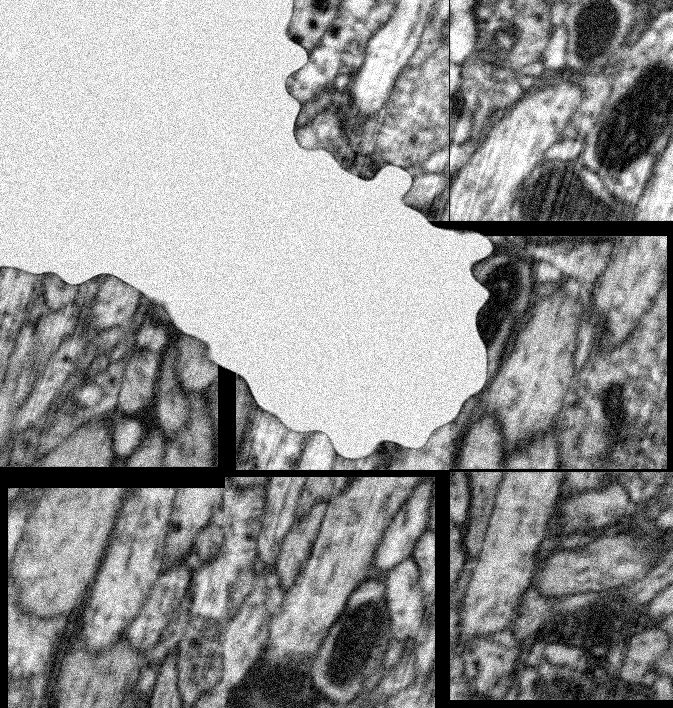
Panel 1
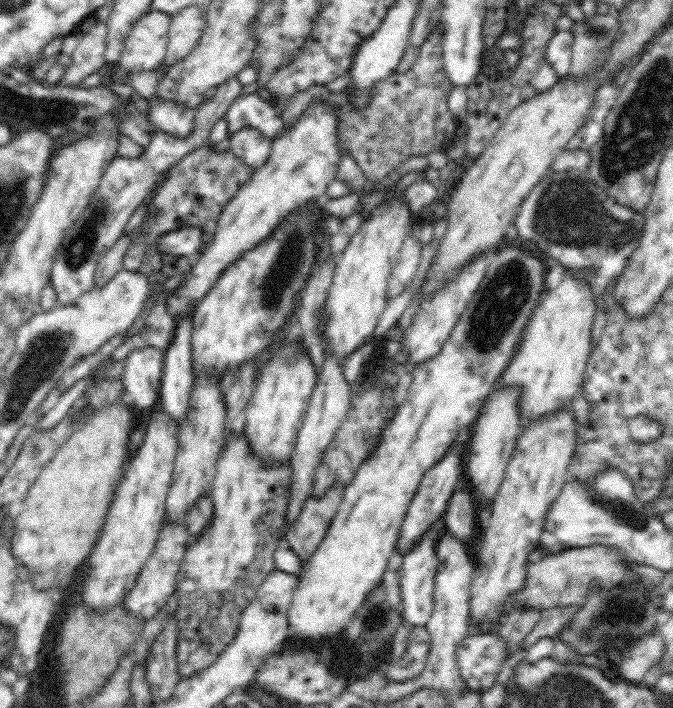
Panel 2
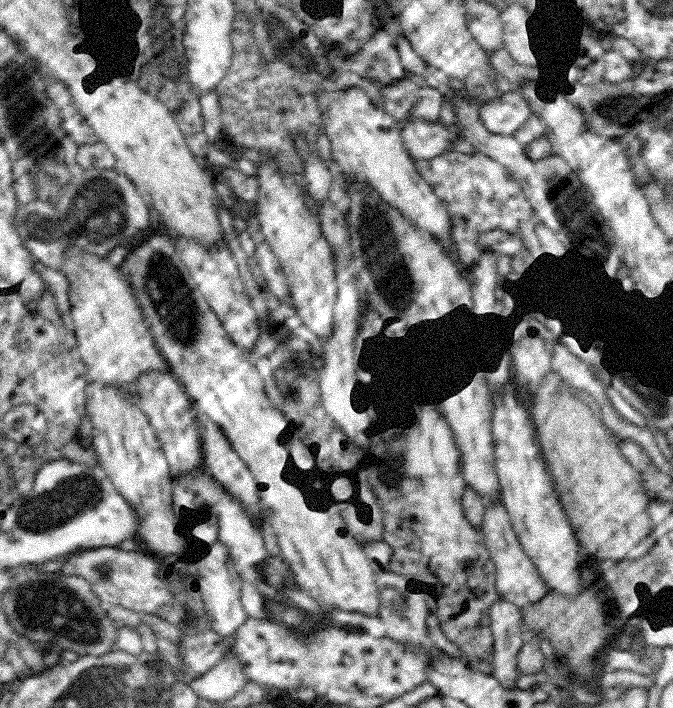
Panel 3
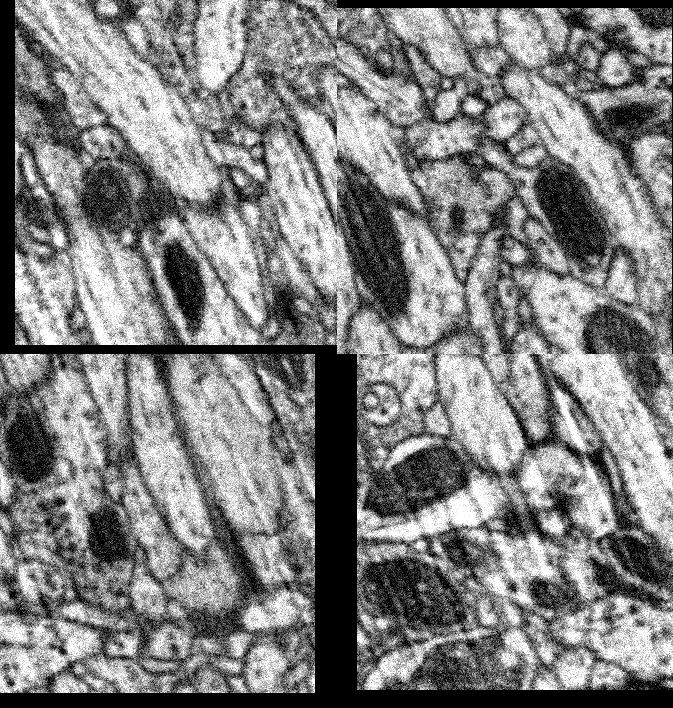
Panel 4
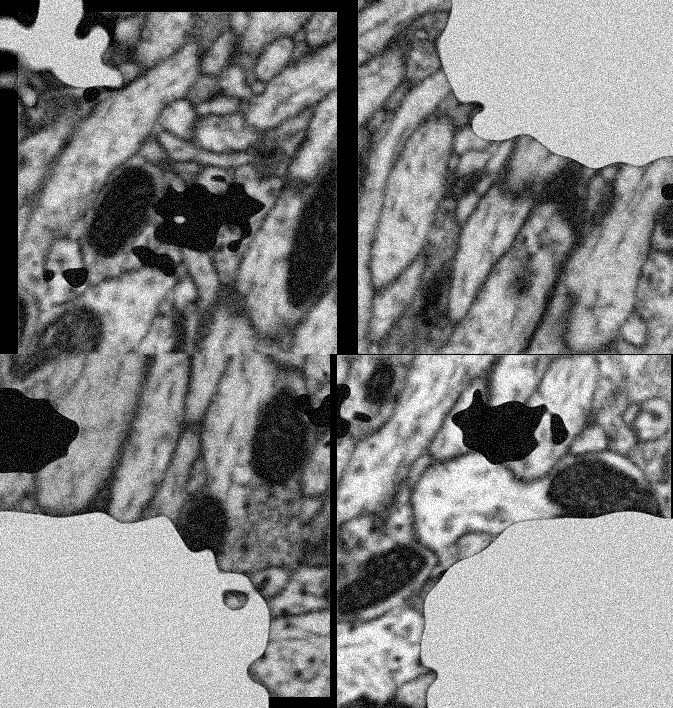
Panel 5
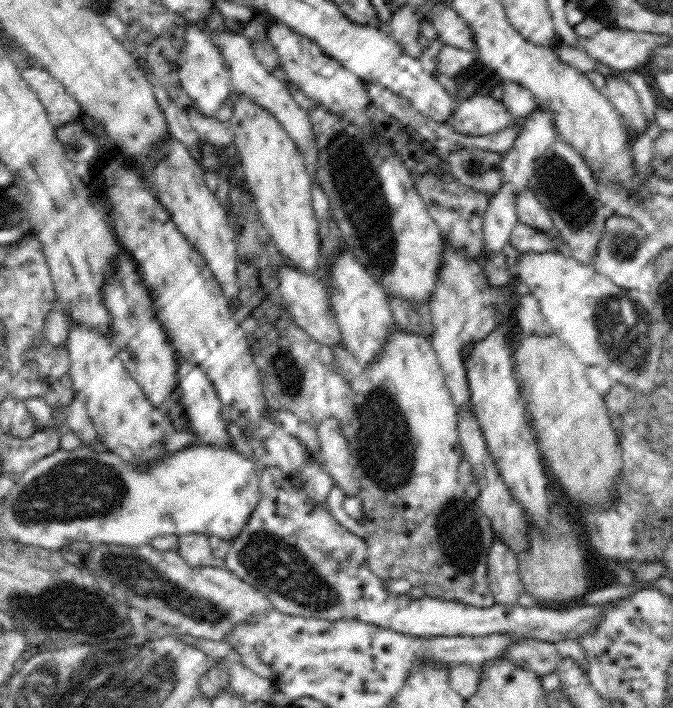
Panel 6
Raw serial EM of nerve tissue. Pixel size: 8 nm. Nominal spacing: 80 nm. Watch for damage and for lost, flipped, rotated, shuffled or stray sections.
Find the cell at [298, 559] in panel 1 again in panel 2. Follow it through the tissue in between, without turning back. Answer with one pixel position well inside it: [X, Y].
[304, 536]

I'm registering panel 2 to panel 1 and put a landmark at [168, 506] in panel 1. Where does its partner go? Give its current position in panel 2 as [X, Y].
[161, 491]

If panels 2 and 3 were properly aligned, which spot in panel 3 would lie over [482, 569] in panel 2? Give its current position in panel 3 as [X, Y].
[190, 569]

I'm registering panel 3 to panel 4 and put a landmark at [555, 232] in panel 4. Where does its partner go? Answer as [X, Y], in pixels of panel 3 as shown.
[557, 225]

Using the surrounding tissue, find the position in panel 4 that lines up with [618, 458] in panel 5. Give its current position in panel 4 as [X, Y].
[408, 440]

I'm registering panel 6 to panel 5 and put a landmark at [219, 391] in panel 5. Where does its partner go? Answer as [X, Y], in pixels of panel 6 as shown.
[446, 402]

